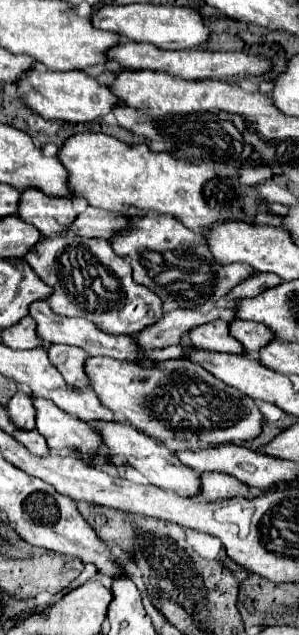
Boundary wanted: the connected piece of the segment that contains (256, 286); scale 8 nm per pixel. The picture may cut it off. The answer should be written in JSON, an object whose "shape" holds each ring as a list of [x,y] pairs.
{"shape":[[[253,273],[251,277],[247,277],[245,281],[241,281],[237,287],[233,287],[233,289],[225,295],[225,303],[231,305],[235,299],[255,297],[255,295],[263,293],[267,287],[275,287],[275,285],[279,285],[279,283],[281,283],[279,275],[271,275],[271,273]]]}

